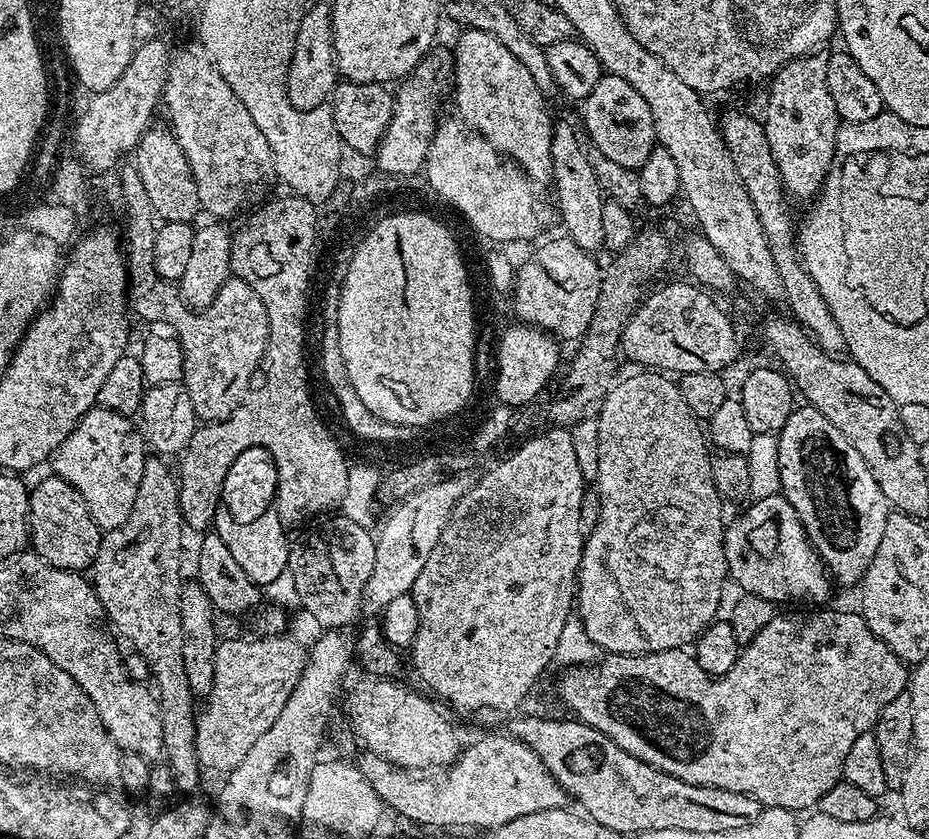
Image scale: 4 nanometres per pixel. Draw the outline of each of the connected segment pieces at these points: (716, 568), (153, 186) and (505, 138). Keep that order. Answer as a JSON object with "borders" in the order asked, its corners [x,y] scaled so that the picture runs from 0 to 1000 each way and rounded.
{"borders":[[[[685,441],[681,448],[664,452],[644,486],[644,565],[639,573],[642,586],[646,590],[646,616],[642,620],[637,634],[632,635],[629,658],[624,663],[624,681],[620,703],[619,723],[631,756],[642,766],[643,774],[665,782],[686,782],[692,777],[707,777],[722,772],[736,772],[744,769],[749,759],[772,738],[775,725],[775,709],[778,708],[779,691],[785,690],[779,659],[779,632],[781,628],[780,602],[764,570],[763,530],[755,502],[741,490],[738,479],[734,479],[732,459],[727,452],[706,441]]],[[[160,151],[144,178],[144,194],[149,203],[149,212],[153,212],[153,222],[157,225],[157,232],[161,235],[164,251],[169,259],[172,257],[173,263],[210,263],[211,253],[216,251],[216,246],[213,222],[209,222],[209,212],[200,193],[200,184],[196,184],[196,174],[192,174],[189,163],[180,151],[168,151]]],[[[501,32],[496,38],[491,48],[491,57],[489,56],[489,114],[491,110],[494,142],[501,153],[513,157],[520,167],[527,169],[527,174],[557,195],[565,210],[577,217],[589,216],[594,209],[592,169],[596,147],[596,138],[590,135],[591,122],[579,110],[569,85],[545,60],[540,50],[521,36]]]]}

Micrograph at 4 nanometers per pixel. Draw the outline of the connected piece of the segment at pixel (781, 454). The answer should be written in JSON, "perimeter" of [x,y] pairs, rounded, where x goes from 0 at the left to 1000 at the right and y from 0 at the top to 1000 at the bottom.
{"perimeter":[[[873,484],[858,485],[846,498],[846,508],[837,517],[837,560],[840,561],[840,585],[855,603],[855,613],[863,622],[870,644],[883,662],[883,669],[890,677],[892,688],[901,697],[925,697],[932,684],[936,669],[945,656],[945,646],[949,644],[949,632],[954,627],[954,617],[958,609],[956,595],[945,584],[941,574],[941,565],[928,551],[928,541],[915,532],[915,527],[884,491]]]}

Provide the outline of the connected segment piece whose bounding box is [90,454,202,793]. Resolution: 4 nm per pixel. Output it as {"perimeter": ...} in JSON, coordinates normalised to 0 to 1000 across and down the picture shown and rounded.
{"perimeter":[[[171,542],[158,545],[153,555],[153,574],[149,574],[149,594],[144,608],[131,627],[115,631],[109,638],[105,660],[97,678],[97,695],[112,723],[115,743],[126,749],[140,766],[146,768],[157,790],[168,805],[172,850],[174,851],[175,905],[187,923],[187,932],[195,945],[207,944],[215,934],[215,903],[211,897],[212,843],[200,813],[200,794],[196,789],[196,732],[194,731],[194,652],[198,648],[200,626],[194,615],[194,579],[188,561],[181,559],[182,549]]]}

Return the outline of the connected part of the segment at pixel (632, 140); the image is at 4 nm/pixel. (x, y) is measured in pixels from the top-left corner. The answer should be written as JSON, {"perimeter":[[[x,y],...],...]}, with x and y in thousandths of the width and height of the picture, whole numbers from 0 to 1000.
{"perimeter":[[[647,89],[644,103],[639,103],[639,107],[635,107],[635,112],[626,120],[626,129],[628,156],[631,162],[633,156],[632,166],[667,198],[688,203],[700,188],[702,178],[707,175],[700,126],[695,126],[691,112],[687,112],[678,98],[670,98],[670,93],[664,91]]]}

